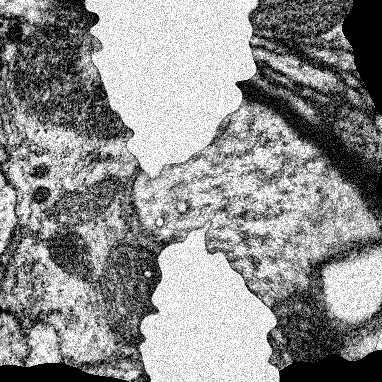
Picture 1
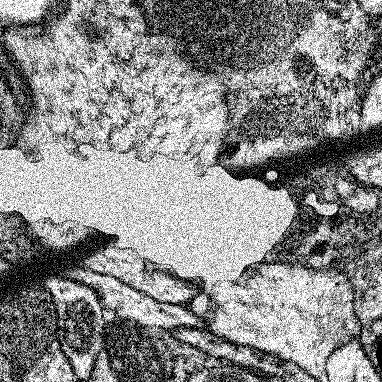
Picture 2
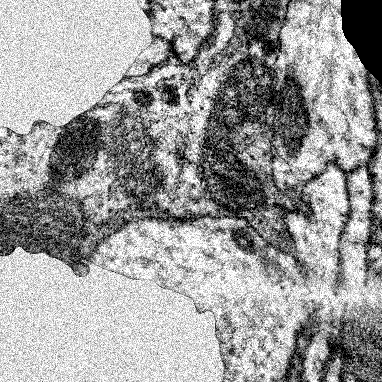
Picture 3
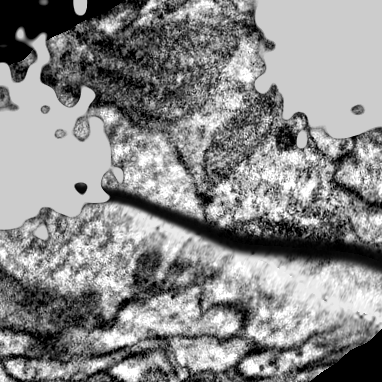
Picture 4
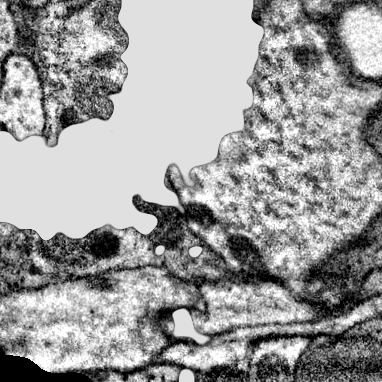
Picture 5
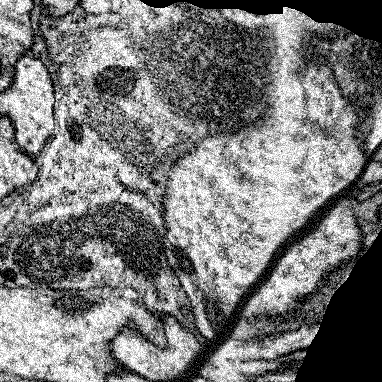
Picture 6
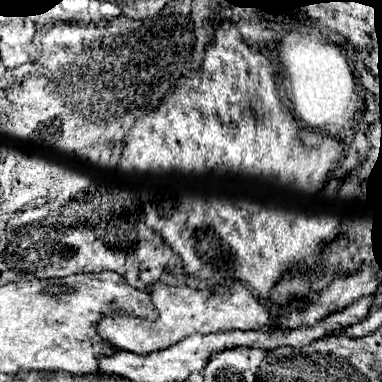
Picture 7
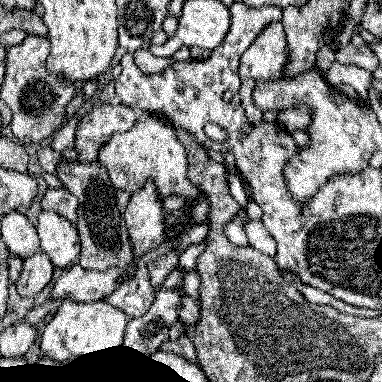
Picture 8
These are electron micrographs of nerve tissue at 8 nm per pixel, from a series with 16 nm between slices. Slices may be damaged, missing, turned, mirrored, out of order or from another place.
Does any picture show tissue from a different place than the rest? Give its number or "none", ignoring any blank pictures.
8

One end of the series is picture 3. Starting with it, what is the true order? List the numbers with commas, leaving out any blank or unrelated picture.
3, 1, 6, 7, 2, 5, 4

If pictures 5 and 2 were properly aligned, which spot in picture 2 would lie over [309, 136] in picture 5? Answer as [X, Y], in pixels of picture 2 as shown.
[84, 130]

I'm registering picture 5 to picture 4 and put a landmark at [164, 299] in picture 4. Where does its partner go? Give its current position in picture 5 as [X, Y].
[238, 289]

